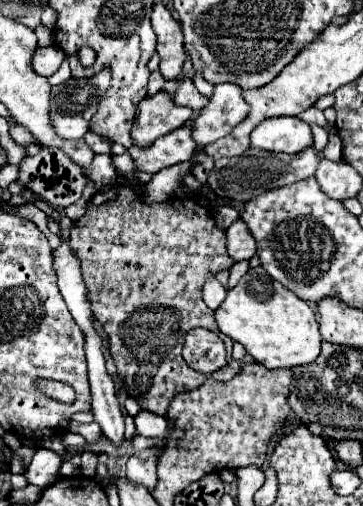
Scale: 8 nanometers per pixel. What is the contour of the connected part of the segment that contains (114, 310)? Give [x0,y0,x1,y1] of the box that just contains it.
[71,186,239,416]

